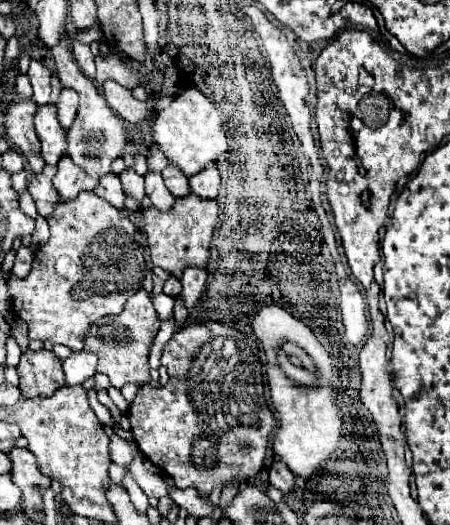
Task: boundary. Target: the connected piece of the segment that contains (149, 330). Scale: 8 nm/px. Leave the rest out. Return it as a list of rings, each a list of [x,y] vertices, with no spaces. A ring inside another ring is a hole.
[[[144,289],[134,293],[120,315],[116,317],[102,317],[98,319],[84,343],[84,351],[96,353],[100,361],[100,373],[108,375],[112,387],[120,389],[126,383],[150,383],[150,365],[148,365],[148,351],[150,351],[150,339],[158,333],[158,315],[154,311],[154,305]]]

